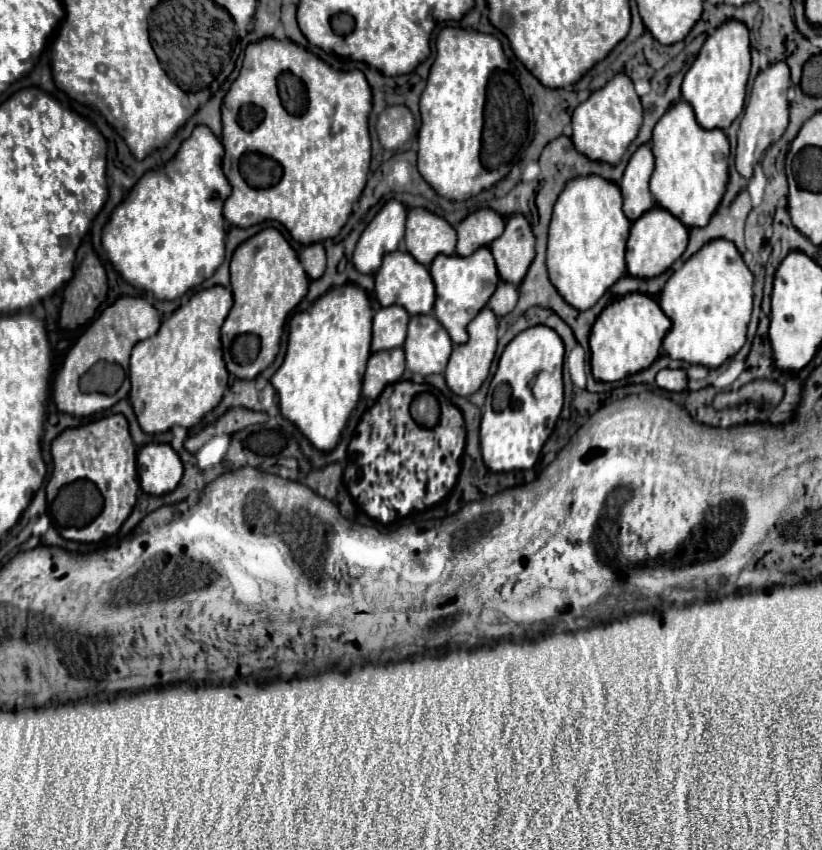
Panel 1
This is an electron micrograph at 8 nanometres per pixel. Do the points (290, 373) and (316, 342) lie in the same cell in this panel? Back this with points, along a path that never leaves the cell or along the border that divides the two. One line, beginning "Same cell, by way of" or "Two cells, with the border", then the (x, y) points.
Same cell, by way of (306, 356)

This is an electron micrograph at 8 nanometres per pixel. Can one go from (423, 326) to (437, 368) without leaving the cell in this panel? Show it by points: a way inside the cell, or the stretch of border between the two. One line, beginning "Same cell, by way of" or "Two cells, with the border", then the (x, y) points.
Same cell, by way of (430, 357)

